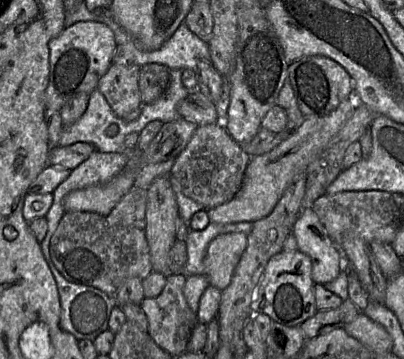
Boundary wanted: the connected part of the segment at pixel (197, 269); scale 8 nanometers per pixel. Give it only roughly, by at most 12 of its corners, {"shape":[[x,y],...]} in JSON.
{"shape":[[210,222],[201,231],[189,230],[187,262],[182,275],[205,274],[210,242],[220,234],[248,234],[253,222]]}

